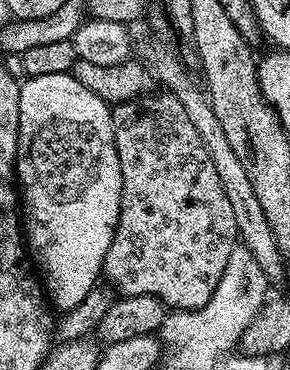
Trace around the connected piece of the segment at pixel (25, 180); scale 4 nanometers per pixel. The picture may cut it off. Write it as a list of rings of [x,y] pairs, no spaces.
[[[51,73],[26,79],[21,84],[16,183],[20,188],[24,239],[44,280],[45,294],[55,308],[58,306],[59,312],[76,309],[76,305],[80,305],[80,301],[94,290],[102,275],[104,257],[108,245],[112,245],[118,224],[122,178],[110,107],[99,95],[92,93],[92,89],[80,85],[74,74]]]

